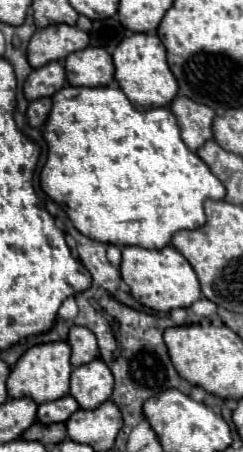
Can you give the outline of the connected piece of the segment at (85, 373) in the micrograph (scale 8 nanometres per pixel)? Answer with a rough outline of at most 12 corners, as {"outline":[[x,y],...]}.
{"outline":[[95,358],[71,372],[69,394],[79,408],[109,400],[111,370]]}

